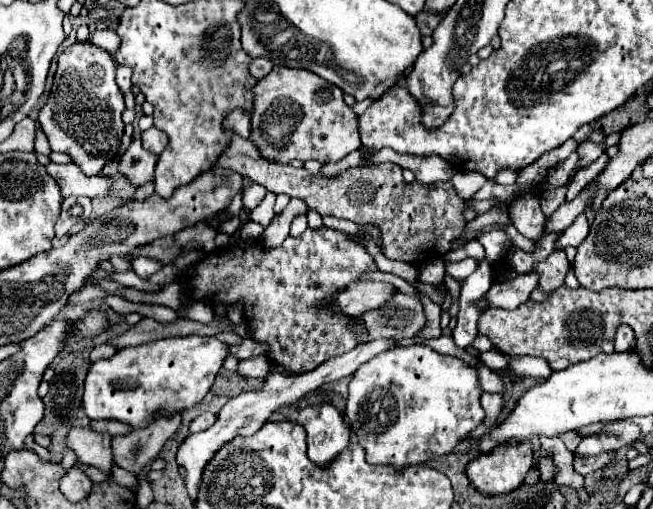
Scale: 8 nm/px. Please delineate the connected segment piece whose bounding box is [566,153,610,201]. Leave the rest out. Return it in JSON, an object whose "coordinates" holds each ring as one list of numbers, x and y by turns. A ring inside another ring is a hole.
{"coordinates":[[602,153,600,157,598,157,598,161,594,161,592,165,588,165,588,167,582,167,582,169,578,169,576,173,574,173,574,177,572,177,572,181,567,185,567,194,566,199,568,201,572,201,588,183,592,183,594,181,594,177,606,167,606,163,608,163,608,153]]}

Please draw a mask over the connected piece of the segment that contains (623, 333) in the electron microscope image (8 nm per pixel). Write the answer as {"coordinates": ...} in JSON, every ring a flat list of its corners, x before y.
{"coordinates":[[626,325,618,327,616,331,616,337,614,337,614,345,616,345,616,351,630,351,630,347,634,347,634,331]]}

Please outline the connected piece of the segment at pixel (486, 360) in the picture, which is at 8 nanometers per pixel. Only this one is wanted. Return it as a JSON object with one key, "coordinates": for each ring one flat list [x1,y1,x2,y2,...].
{"coordinates":[[495,349,493,351,479,353,479,359,491,370,505,370,508,365,506,357]]}

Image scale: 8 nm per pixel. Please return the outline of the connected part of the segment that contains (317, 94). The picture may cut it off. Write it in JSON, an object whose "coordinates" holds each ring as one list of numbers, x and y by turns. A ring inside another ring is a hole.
{"coordinates":[[274,67,254,85,250,137,258,153,266,159,274,159,274,163,290,163,294,159,330,163,344,159,350,151,360,147,358,115,344,103,342,91,330,87,322,77,306,69,288,67],[292,117,296,125,292,125]]}

